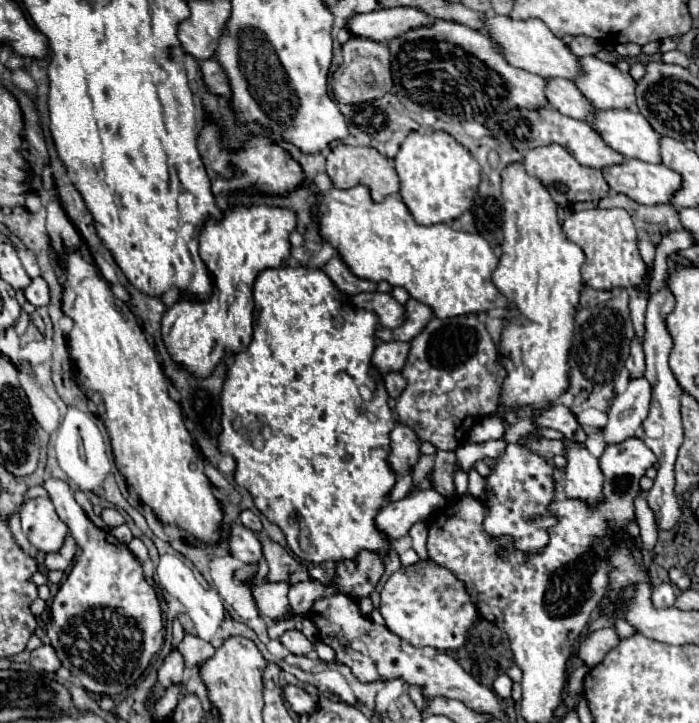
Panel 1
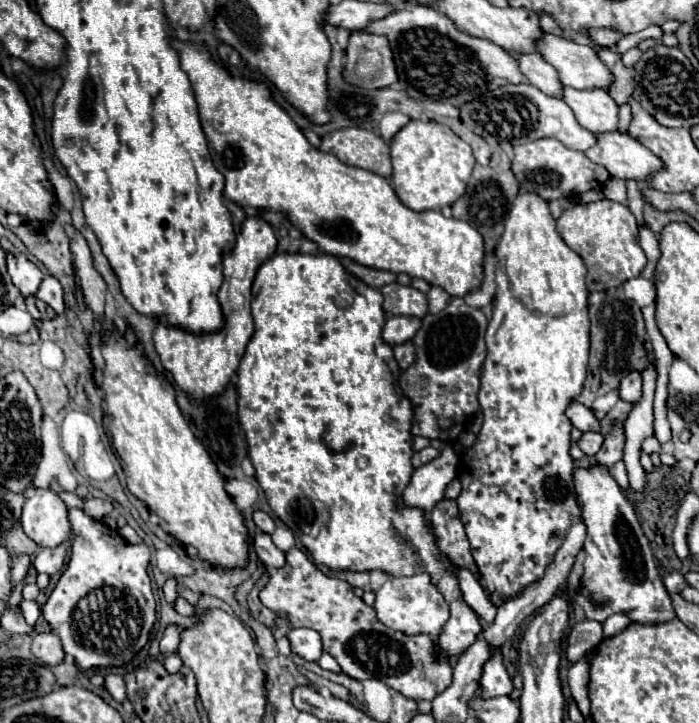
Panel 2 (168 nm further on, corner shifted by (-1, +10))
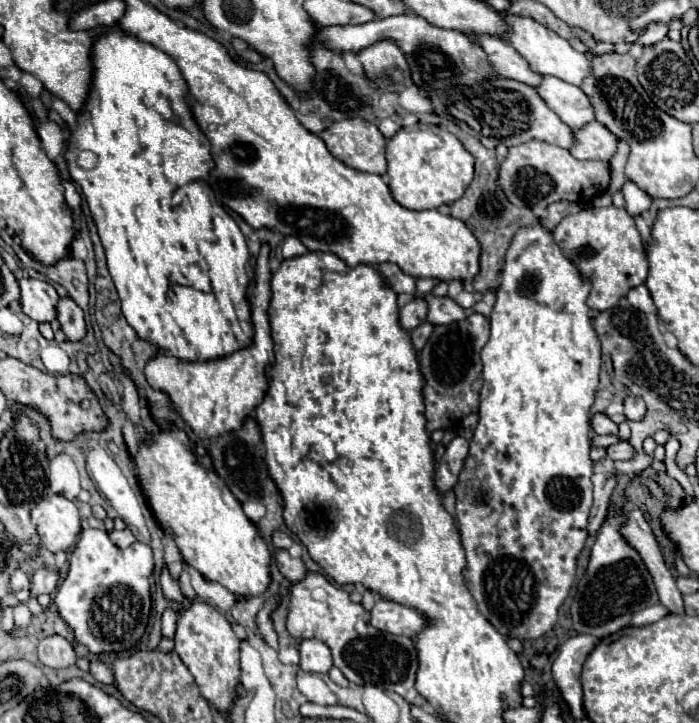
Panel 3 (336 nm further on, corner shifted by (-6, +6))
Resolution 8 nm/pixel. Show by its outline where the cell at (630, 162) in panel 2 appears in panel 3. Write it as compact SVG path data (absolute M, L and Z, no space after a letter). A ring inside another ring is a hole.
M600 122L586 124L576 132L578 144L570 148L572 156L578 160L602 160L610 162L610 158L618 150L618 138Z

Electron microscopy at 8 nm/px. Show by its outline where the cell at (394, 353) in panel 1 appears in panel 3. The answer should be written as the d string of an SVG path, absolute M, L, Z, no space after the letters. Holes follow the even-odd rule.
M414 298L412 302L408 302L402 310L400 310L400 326L406 330L406 332L412 332L414 328L418 328L424 318L426 318L426 304L424 300L420 298Z

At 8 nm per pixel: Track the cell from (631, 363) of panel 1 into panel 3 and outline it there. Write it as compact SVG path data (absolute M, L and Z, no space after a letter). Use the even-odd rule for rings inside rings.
M626 396L624 398L624 416L628 420L642 420L646 414L646 404L640 396Z

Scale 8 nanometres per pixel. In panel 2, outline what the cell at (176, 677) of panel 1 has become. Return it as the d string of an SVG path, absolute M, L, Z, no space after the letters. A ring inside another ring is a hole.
M169 624L161 638L161 654L173 654L177 652L177 646L179 646L179 628L175 624Z

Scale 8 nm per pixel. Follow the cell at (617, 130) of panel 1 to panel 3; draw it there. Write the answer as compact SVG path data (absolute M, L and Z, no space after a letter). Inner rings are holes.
M546 76L544 84L538 88L538 94L572 130L580 130L588 122L596 120L588 94L584 94L584 90L578 86L556 80L556 76Z

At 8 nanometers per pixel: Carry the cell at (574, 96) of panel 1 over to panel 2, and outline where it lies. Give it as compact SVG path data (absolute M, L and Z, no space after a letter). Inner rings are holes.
M513 52L513 56L515 56L519 70L523 72L523 76L527 78L529 84L537 86L539 90L543 90L549 96L555 96L555 98L561 96L563 84L559 80L559 74L539 54L515 54Z

